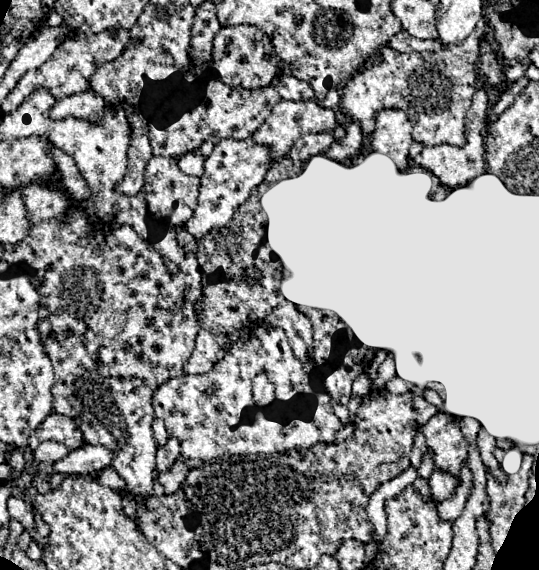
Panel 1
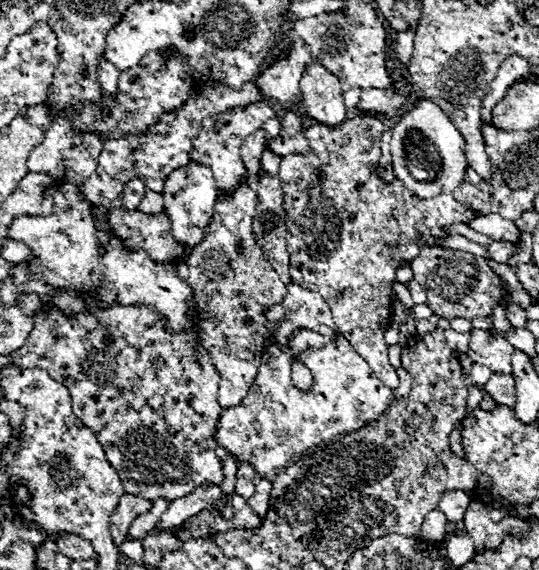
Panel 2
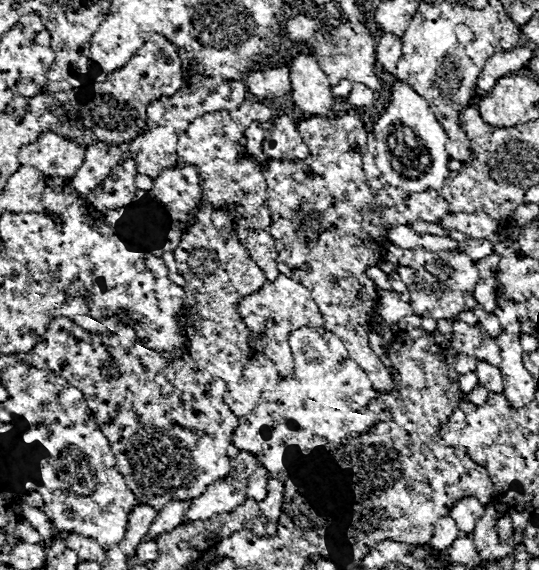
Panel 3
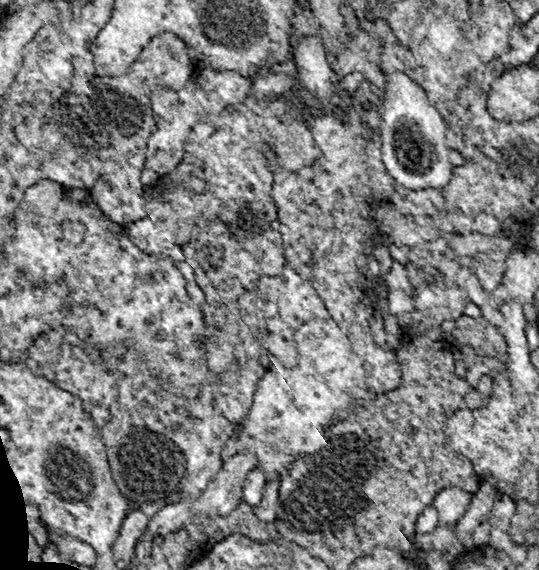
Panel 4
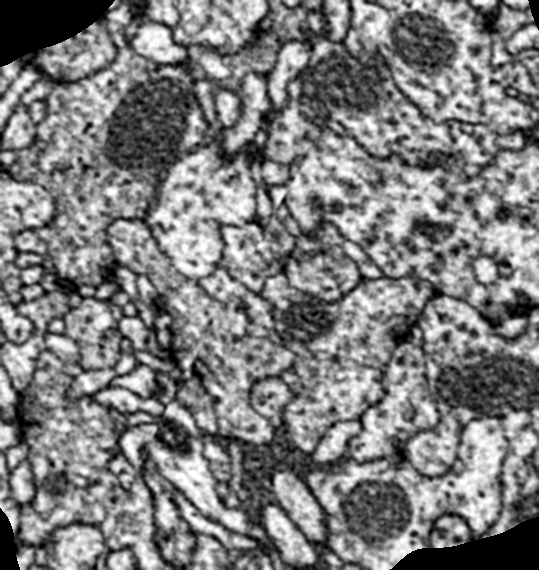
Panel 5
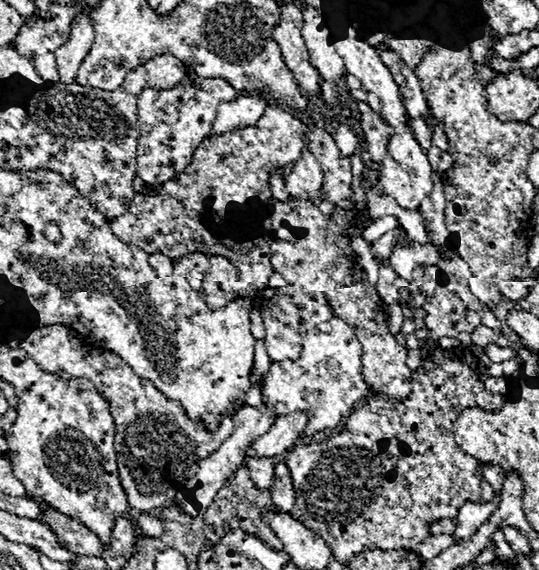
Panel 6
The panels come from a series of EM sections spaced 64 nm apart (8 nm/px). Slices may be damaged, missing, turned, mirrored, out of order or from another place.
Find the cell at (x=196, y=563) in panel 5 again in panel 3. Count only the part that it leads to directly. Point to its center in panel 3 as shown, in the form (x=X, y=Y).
(x=395, y=17)

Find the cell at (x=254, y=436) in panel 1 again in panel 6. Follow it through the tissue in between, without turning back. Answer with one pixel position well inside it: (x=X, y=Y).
(x=326, y=381)

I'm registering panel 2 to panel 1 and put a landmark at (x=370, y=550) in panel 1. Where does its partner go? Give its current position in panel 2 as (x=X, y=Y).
(x=468, y=487)

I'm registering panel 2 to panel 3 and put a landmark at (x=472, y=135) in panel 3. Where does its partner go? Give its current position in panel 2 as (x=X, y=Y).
(x=484, y=139)

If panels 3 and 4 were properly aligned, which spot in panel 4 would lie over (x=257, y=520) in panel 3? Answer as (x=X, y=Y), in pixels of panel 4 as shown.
(x=251, y=524)

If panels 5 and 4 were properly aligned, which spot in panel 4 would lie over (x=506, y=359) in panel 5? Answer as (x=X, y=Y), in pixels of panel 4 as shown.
(x=80, y=144)

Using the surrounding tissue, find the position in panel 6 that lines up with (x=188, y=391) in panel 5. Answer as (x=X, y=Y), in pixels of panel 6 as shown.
(x=374, y=199)

